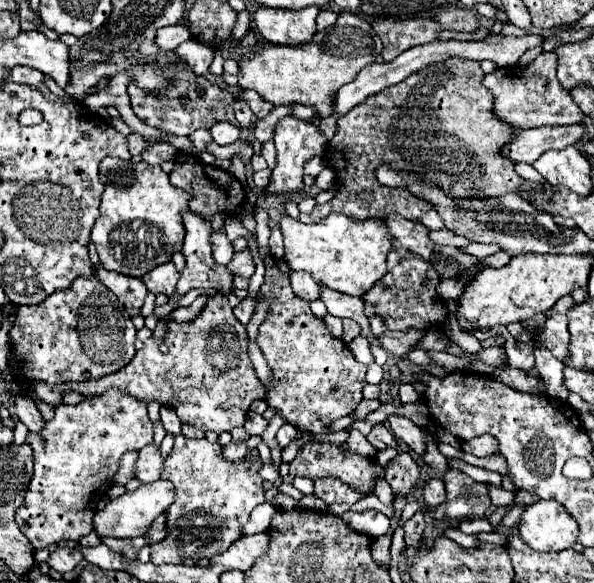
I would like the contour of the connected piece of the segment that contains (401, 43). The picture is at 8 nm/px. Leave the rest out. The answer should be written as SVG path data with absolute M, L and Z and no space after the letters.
M413 18L413 20L403 20L403 22L375 20L371 28L383 42L381 56L385 62L391 62L391 58L395 58L397 54L413 46L439 40L439 34L443 30L439 22L427 20L427 18Z

